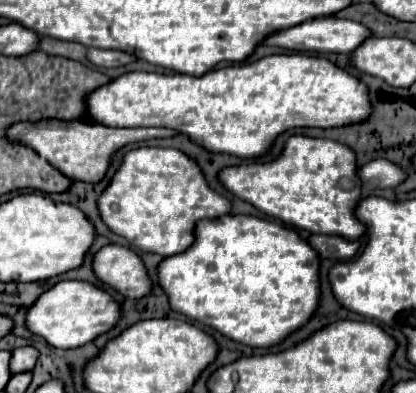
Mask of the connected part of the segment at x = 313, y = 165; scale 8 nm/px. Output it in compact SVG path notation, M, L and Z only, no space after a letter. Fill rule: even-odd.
M291 136L277 160L225 168L219 180L241 200L299 230L337 234L347 240L359 240L367 232L367 226L355 216L355 208L363 198L355 152L335 140Z

